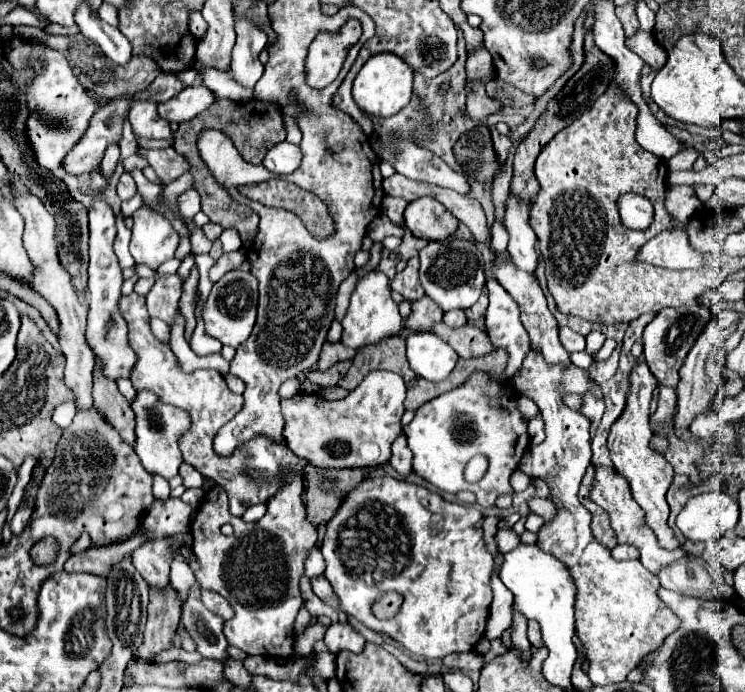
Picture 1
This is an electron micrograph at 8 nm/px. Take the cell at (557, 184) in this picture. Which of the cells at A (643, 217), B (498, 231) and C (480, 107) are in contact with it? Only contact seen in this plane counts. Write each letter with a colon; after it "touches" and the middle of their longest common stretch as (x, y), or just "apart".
A: touches (620, 215)
B: apart
C: apart

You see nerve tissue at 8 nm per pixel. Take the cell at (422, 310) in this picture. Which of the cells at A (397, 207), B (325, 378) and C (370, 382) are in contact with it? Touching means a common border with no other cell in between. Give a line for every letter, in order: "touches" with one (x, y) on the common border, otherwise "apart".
A: apart
B: apart
C: apart

